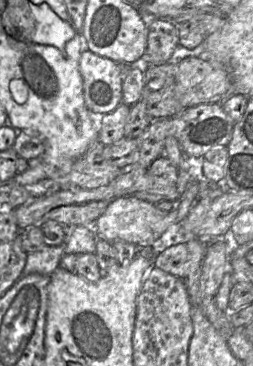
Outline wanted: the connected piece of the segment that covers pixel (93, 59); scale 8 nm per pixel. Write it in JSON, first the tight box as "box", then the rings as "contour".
{"box":[79,48,123,115],"contour":[[[85,48],[80,56],[79,70],[85,105],[90,113],[105,115],[122,103],[123,78],[115,61]]]}

